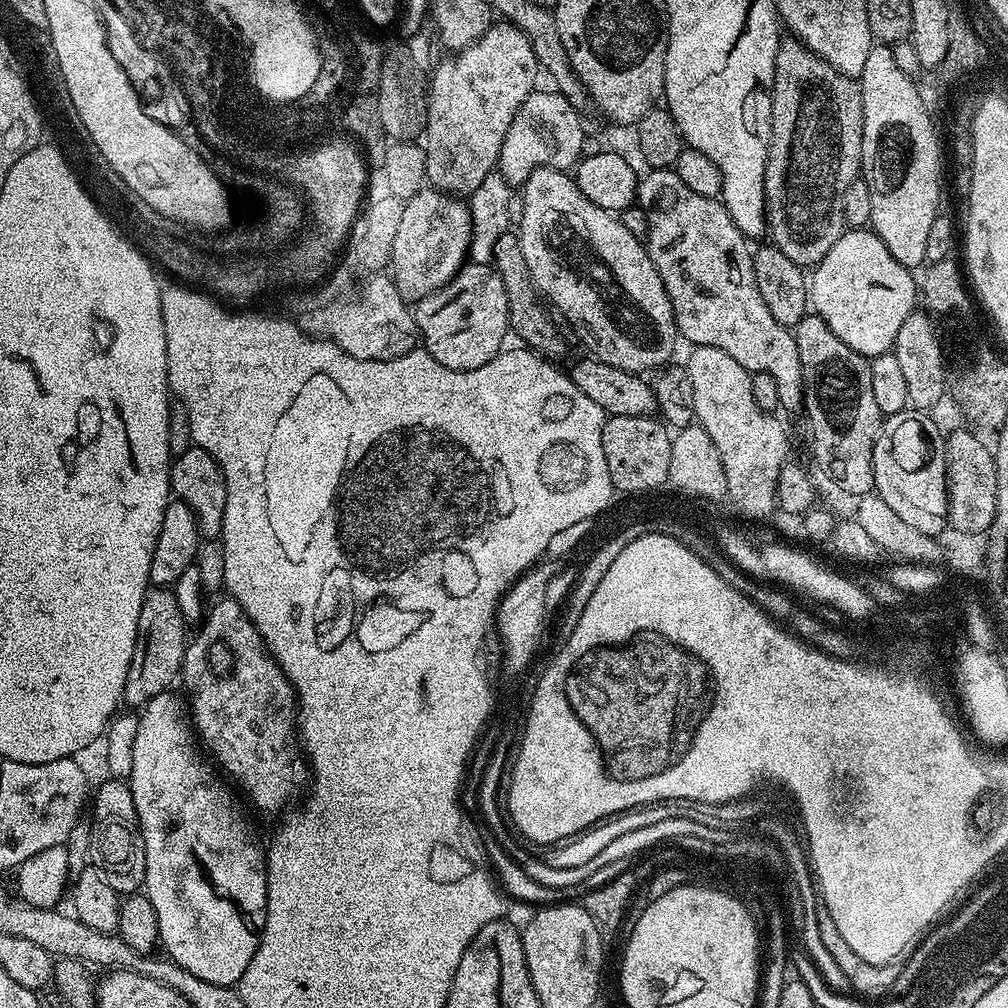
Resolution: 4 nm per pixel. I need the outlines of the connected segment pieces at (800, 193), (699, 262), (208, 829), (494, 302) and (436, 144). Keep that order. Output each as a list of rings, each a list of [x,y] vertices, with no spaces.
[[[795,38],[781,39],[774,62],[772,83],[772,141],[764,167],[764,210],[768,213],[767,231],[790,262],[808,270],[838,242],[844,231],[843,204],[846,190],[861,175],[862,158],[862,94],[852,76],[842,74],[820,56],[815,56]]]
[[[658,168],[647,173],[649,176],[639,181],[638,184],[638,204],[644,209],[646,218],[648,219],[648,234],[646,237],[646,247],[650,258],[656,263],[658,274],[662,278],[662,286],[666,286],[666,294],[670,298],[670,306],[674,310],[674,322],[676,323],[677,333],[681,337],[684,336],[689,340],[692,346],[714,346],[726,350],[726,354],[730,354],[730,358],[734,358],[734,362],[738,362],[738,366],[749,370],[759,370],[770,374],[770,378],[774,378],[774,382],[778,382],[778,398],[780,399],[780,408],[788,412],[800,412],[804,406],[804,375],[802,374],[802,361],[798,358],[798,346],[796,345],[795,335],[785,325],[778,323],[774,318],[774,314],[770,314],[766,302],[762,302],[762,294],[758,290],[758,282],[754,282],[754,262],[752,261],[753,249],[748,248],[750,244],[749,237],[743,236],[738,230],[738,226],[734,226],[734,222],[730,218],[730,214],[726,210],[726,206],[715,196],[703,196],[697,194],[694,190],[690,190],[690,186],[686,186],[686,182],[682,182],[682,178],[678,178],[678,174],[672,168]]]
[[[167,690],[150,698],[148,704],[143,706],[139,713],[138,735],[134,741],[134,770],[130,770],[130,774],[126,778],[126,783],[134,798],[134,810],[138,814],[138,822],[146,846],[146,874],[144,875],[143,891],[154,906],[154,914],[158,914],[160,944],[171,960],[206,982],[236,986],[239,985],[242,974],[246,974],[246,966],[250,966],[250,958],[254,958],[260,941],[260,929],[264,926],[264,915],[268,913],[266,848],[263,843],[260,845],[260,840],[256,837],[256,828],[248,821],[243,806],[232,797],[231,790],[216,777],[217,769],[206,759],[205,753],[198,743],[197,733],[194,731],[189,705],[181,697],[180,701],[173,692]]]
[[[465,263],[446,286],[415,301],[414,315],[424,351],[449,372],[475,372],[486,366],[500,355],[504,335],[510,332],[506,286],[502,286],[502,278],[491,263]]]
[[[509,22],[493,23],[491,28],[486,30],[486,34],[482,34],[482,38],[478,38],[471,44],[469,48],[461,48],[455,53],[453,60],[444,60],[436,68],[436,74],[430,78],[430,91],[428,94],[428,119],[426,121],[426,137],[428,136],[428,144],[426,143],[426,177],[427,183],[431,187],[449,194],[455,194],[457,197],[464,198],[471,194],[476,187],[482,185],[482,180],[491,174],[497,167],[500,159],[500,151],[502,150],[502,142],[506,138],[506,130],[510,130],[510,122],[514,122],[514,114],[522,106],[522,102],[526,102],[526,98],[537,87],[536,75],[541,75],[542,69],[539,61],[536,60],[534,47],[528,40],[527,35],[516,25]]]

